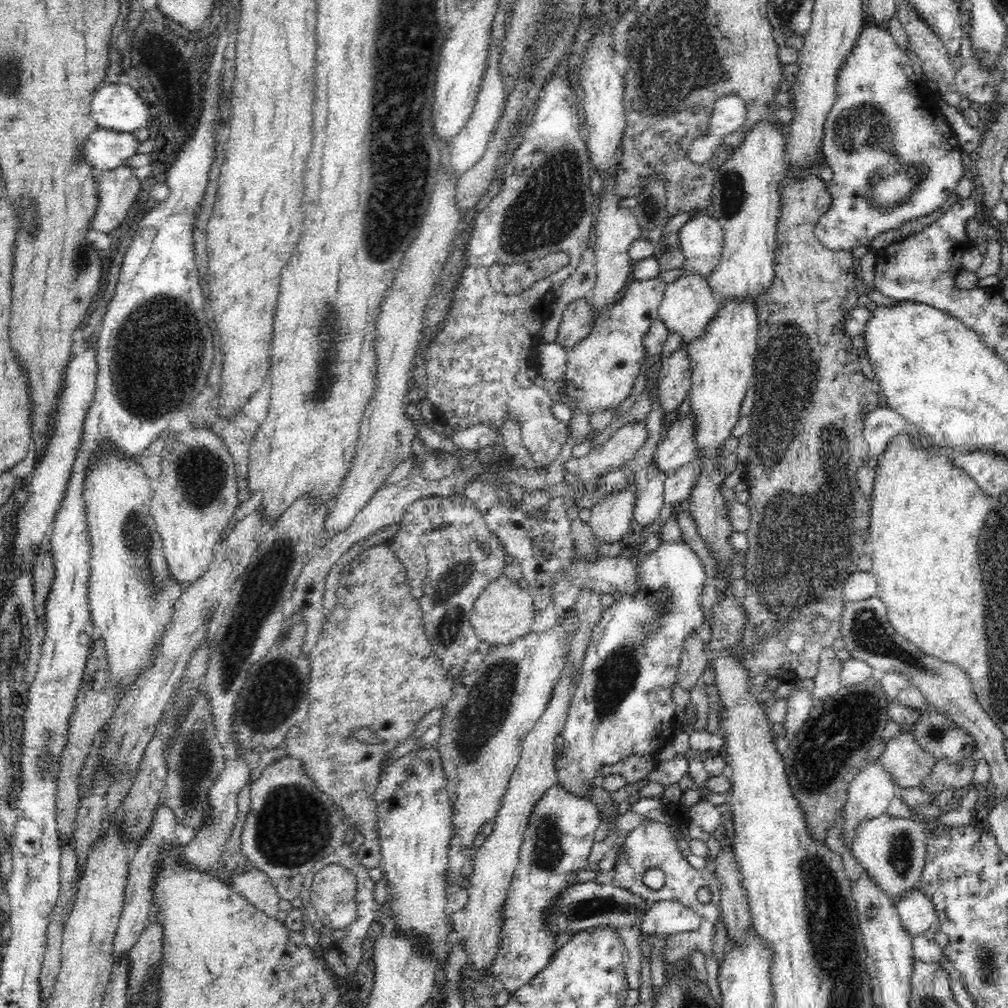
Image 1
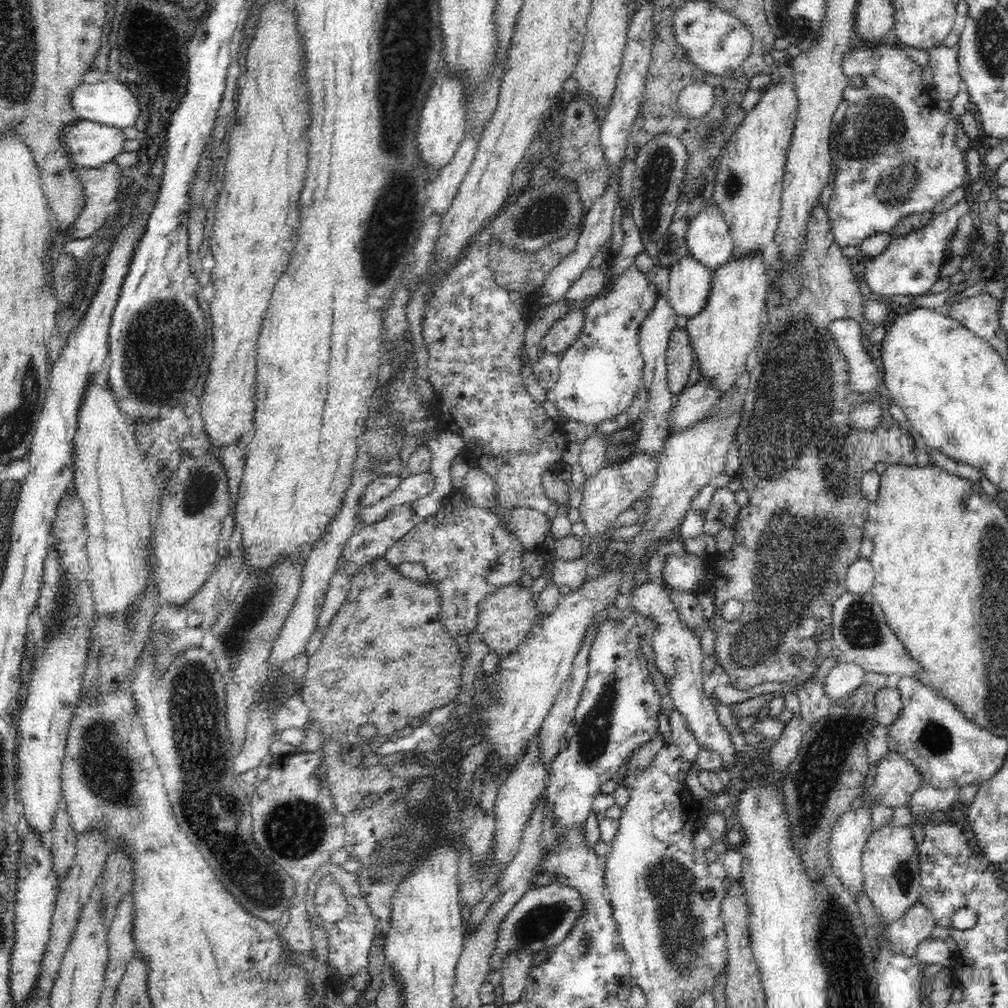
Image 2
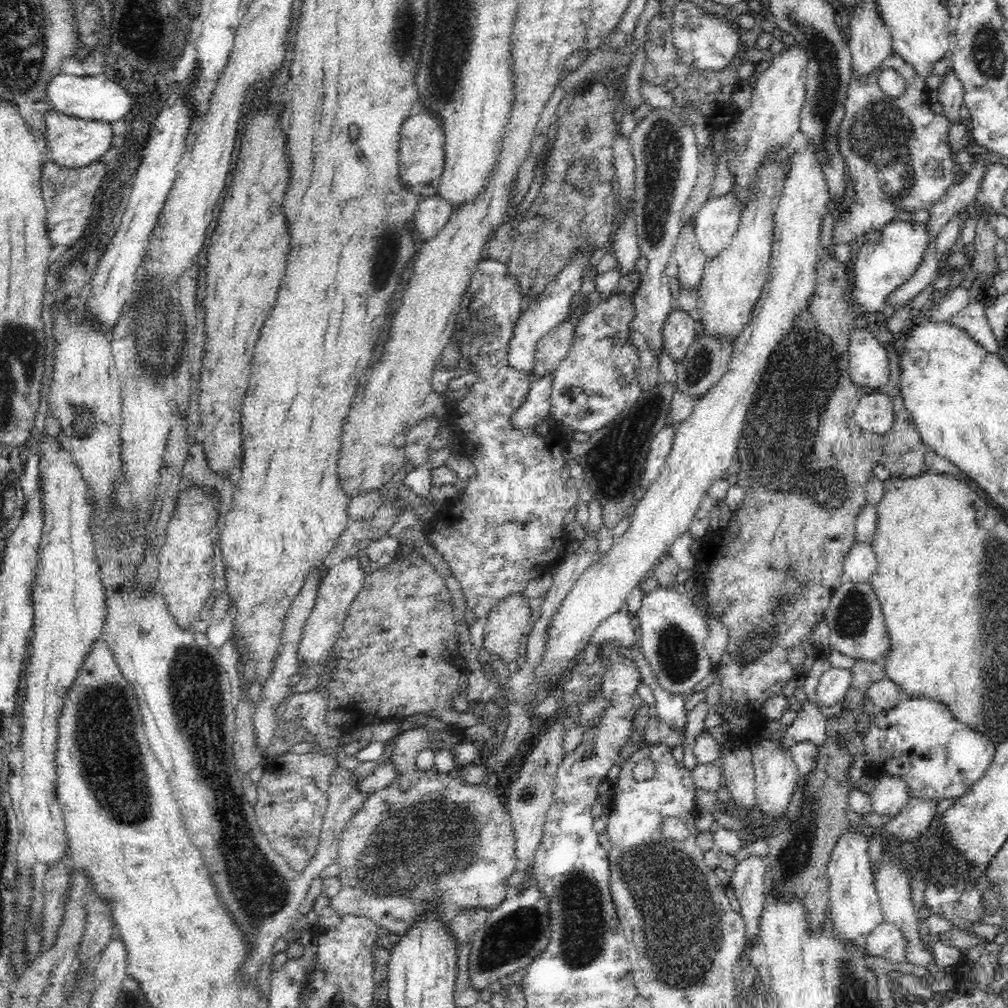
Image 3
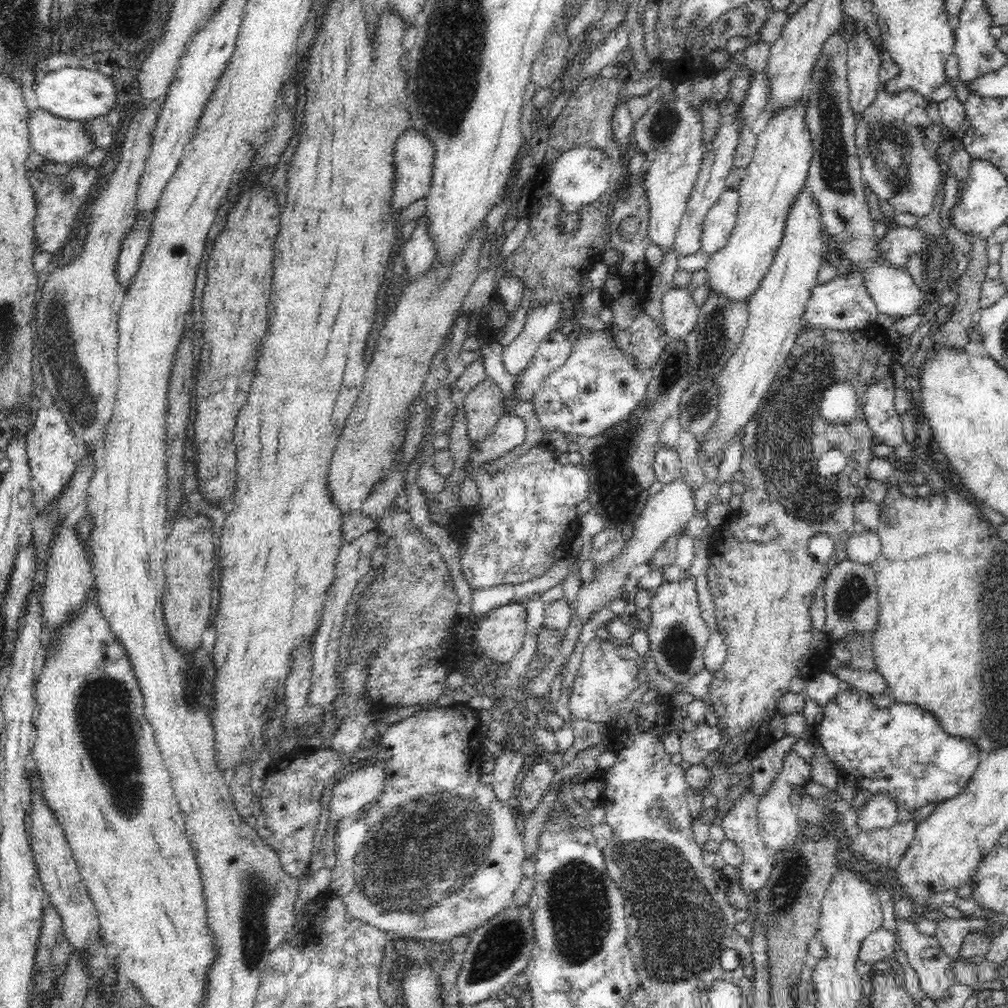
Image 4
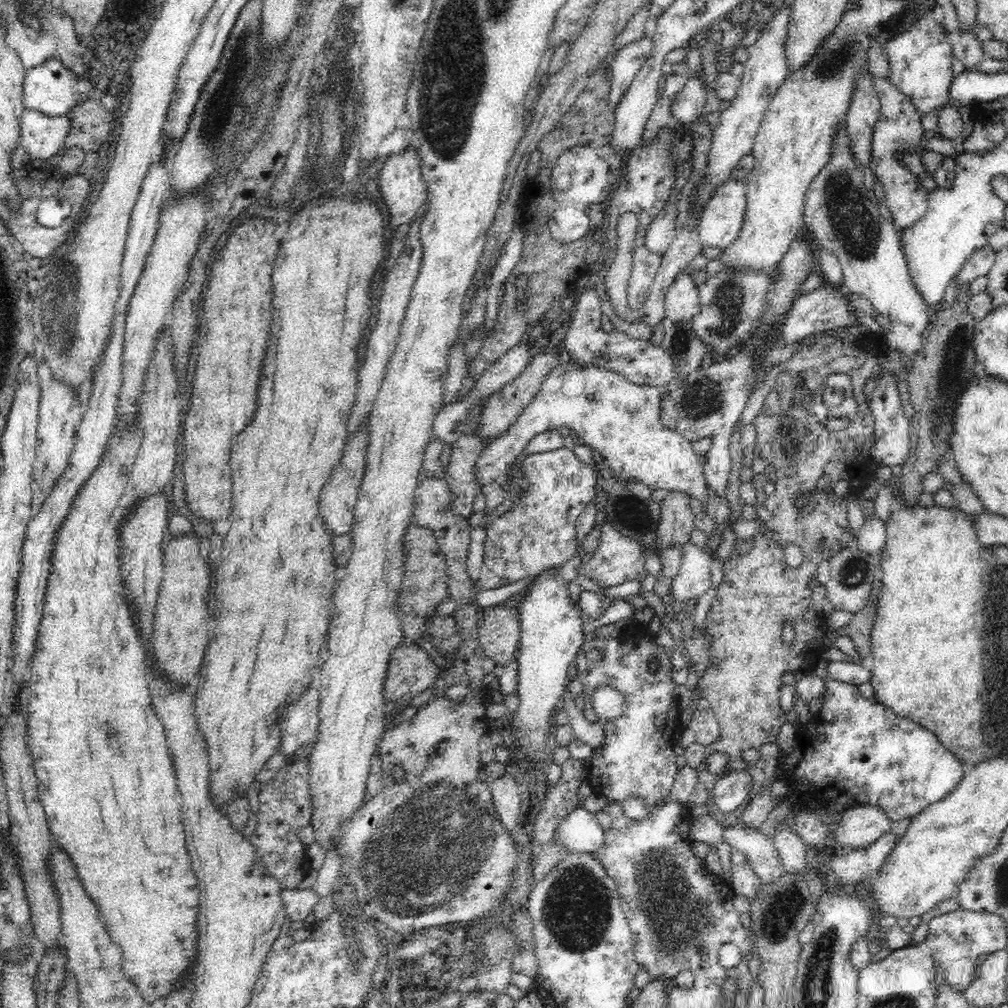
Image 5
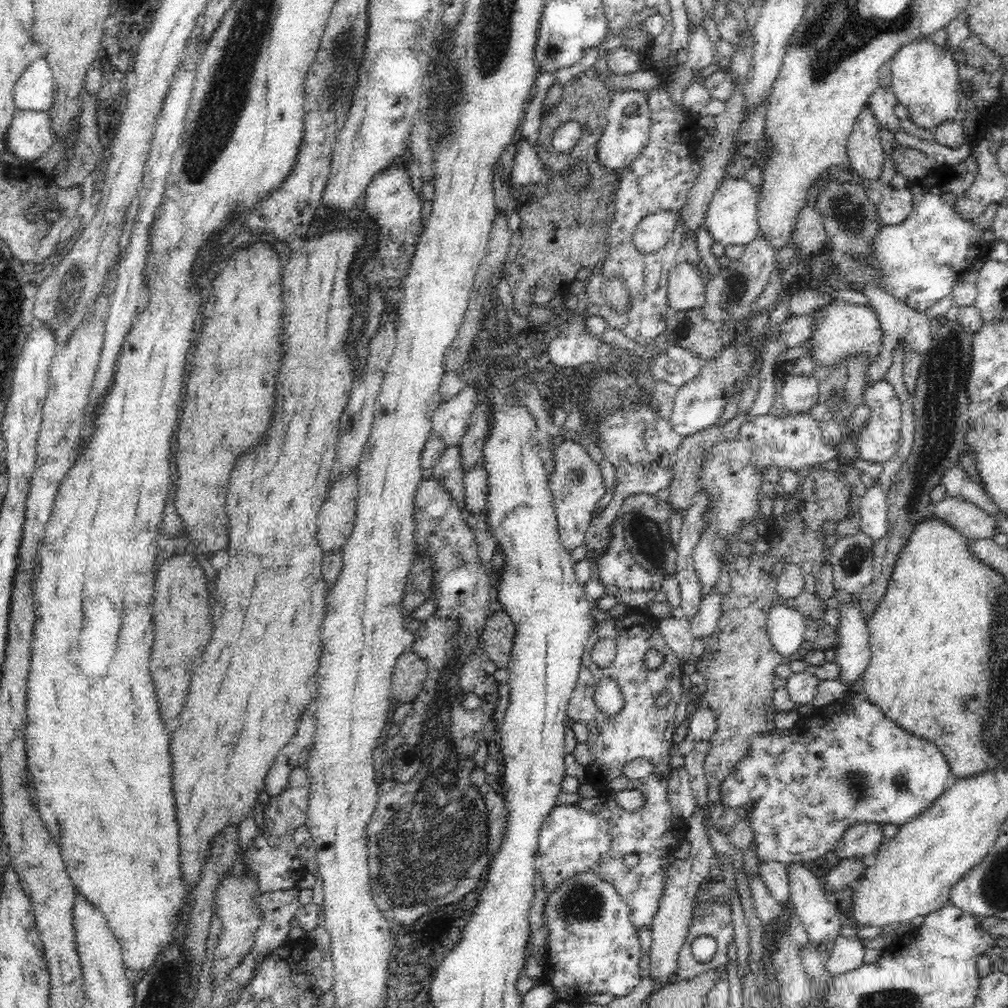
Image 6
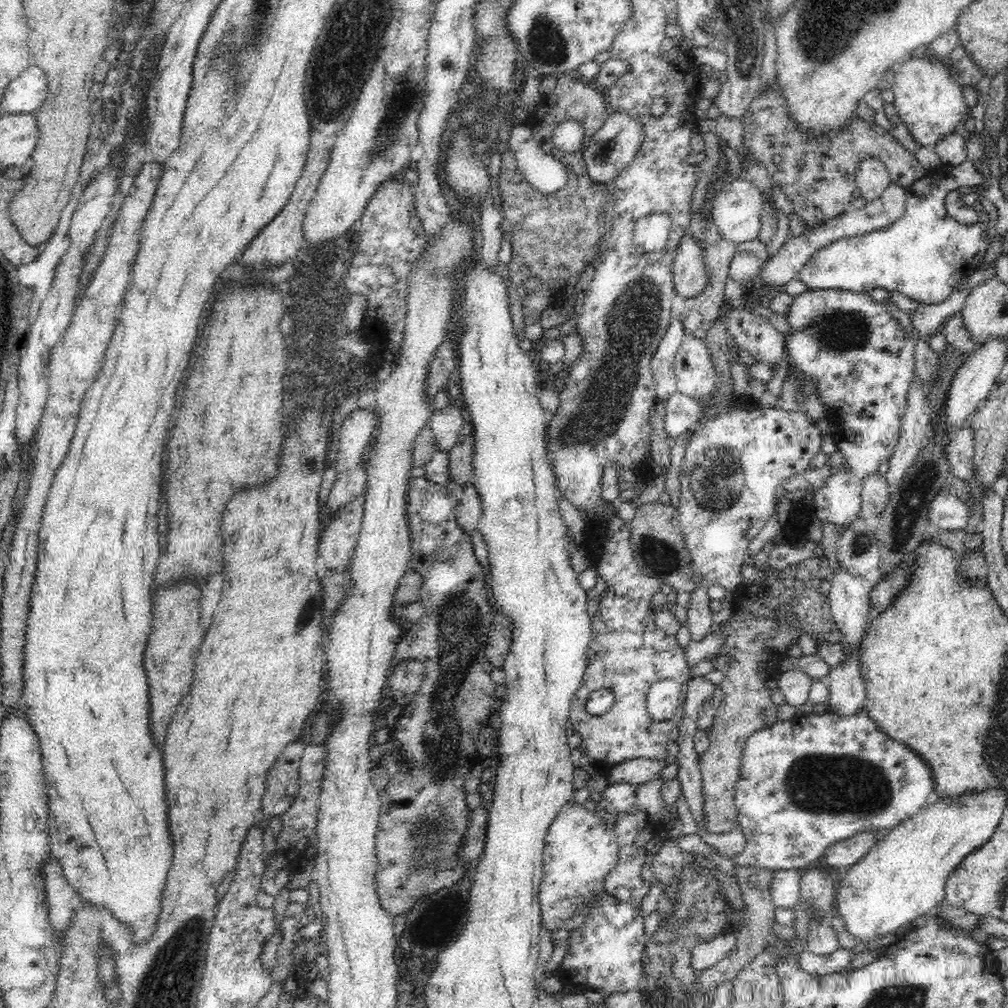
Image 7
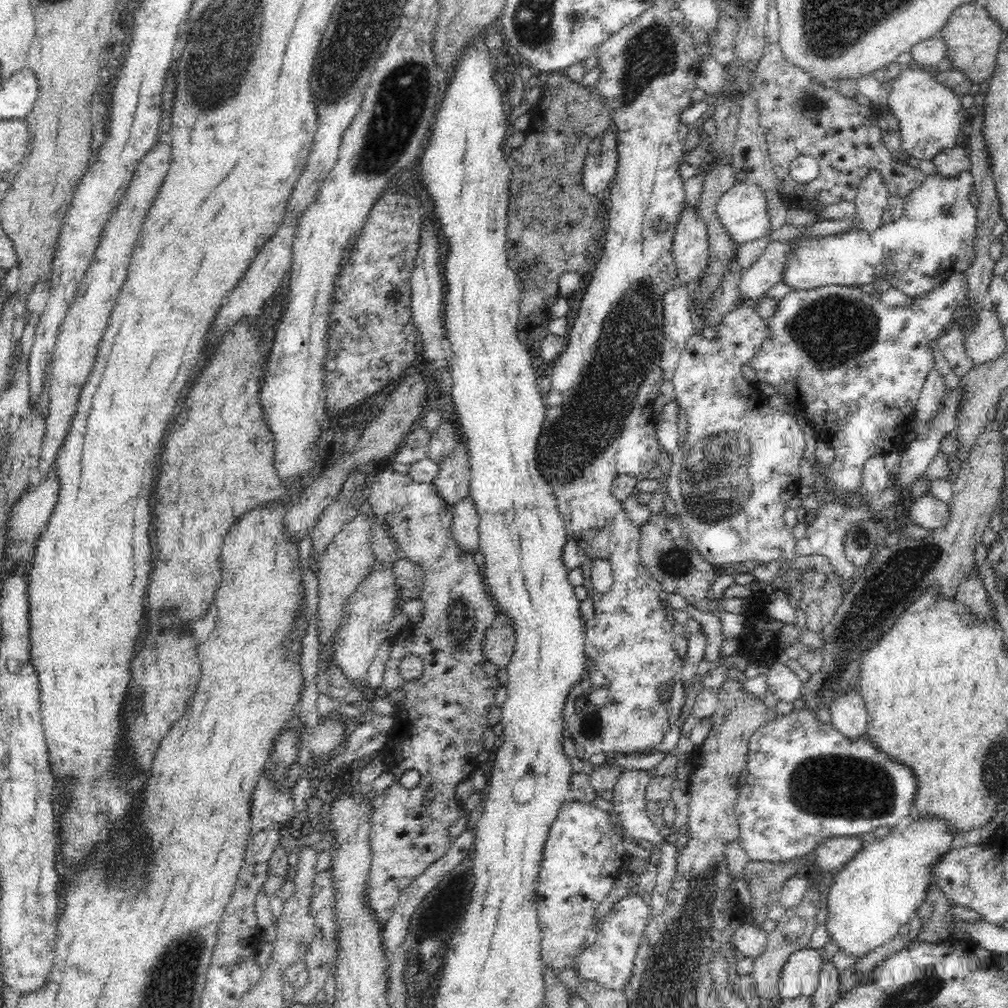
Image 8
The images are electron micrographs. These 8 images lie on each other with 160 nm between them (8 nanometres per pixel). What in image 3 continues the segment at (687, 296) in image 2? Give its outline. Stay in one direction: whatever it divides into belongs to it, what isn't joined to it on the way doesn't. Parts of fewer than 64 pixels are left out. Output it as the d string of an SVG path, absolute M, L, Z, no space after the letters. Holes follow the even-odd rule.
M692 219L681 228L669 259L678 265L679 271L676 278L681 282L681 292L686 292L686 289L689 292L690 289L696 289L699 292L707 259L696 240L694 219Z

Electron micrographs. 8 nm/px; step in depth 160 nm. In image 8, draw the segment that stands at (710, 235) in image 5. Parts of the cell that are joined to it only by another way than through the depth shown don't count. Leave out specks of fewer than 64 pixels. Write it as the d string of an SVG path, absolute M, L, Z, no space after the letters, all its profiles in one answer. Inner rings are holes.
M748 179L736 182L720 197L717 215L737 245L758 240L772 231L766 193Z

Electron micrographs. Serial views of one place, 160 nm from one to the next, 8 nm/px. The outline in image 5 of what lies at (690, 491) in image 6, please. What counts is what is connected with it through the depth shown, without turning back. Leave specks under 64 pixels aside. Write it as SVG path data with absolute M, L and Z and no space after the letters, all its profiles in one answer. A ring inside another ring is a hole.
M681 491L668 492L661 504L661 517L656 530L657 550L690 545L690 533L695 528L696 518L690 509L690 497L688 493Z

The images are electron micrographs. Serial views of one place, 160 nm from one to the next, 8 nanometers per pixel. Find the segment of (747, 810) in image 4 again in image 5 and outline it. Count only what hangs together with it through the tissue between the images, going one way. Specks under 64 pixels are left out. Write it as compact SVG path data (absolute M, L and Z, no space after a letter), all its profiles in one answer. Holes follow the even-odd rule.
M736 822L736 824L732 824L732 826L728 827L729 828L723 830L725 841L734 851L741 851L748 857L748 861L750 861L754 873L758 875L758 879L760 879L762 884L768 885L782 876L784 869L780 855L778 855L779 852L772 840L768 840L764 834L761 834L760 828L750 829L749 827L746 829L741 822Z

